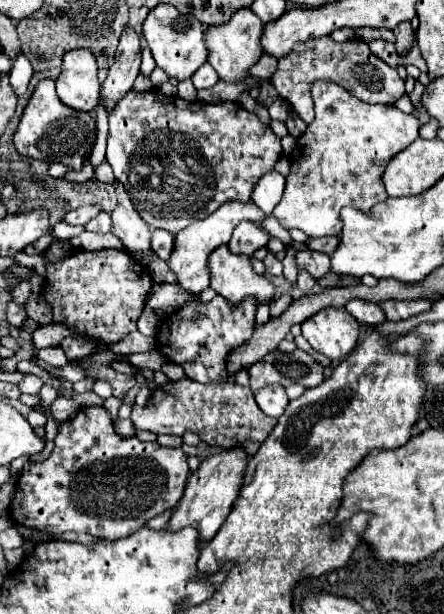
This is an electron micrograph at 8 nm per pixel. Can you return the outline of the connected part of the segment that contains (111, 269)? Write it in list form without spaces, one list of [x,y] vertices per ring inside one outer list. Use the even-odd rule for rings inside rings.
[[[103,248],[95,252],[73,252],[59,262],[49,262],[43,298],[53,308],[55,324],[65,324],[103,344],[113,344],[137,330],[137,318],[145,308],[151,286],[153,278],[149,270],[127,250]]]

